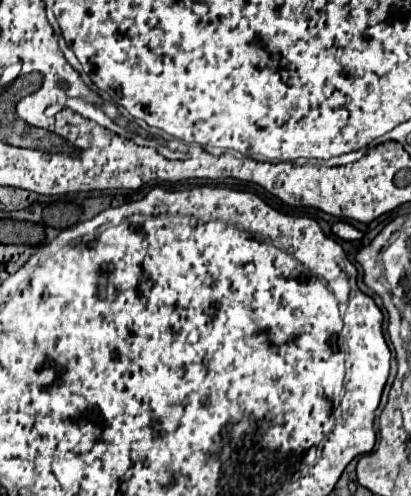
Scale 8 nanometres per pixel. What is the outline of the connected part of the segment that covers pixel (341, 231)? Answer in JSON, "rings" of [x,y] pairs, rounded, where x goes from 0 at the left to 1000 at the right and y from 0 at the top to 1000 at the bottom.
{"rings":[[[835,446],[815,450],[815,454],[805,458],[805,466],[810,466],[815,478],[825,478],[825,482],[835,482],[835,486],[873,486],[873,482],[883,478],[878,466],[869,466],[859,454],[835,450]]]}

